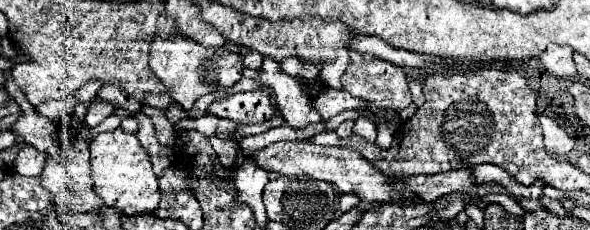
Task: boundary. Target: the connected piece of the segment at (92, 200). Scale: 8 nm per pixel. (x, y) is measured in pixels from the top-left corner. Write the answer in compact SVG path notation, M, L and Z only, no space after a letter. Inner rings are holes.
M77 138L75 144L69 146L59 160L47 156L45 168L39 178L41 178L41 186L51 194L51 200L61 208L63 214L89 212L93 208L105 206L105 202L93 192L93 180L89 172L89 148L87 148L87 142L81 138Z

